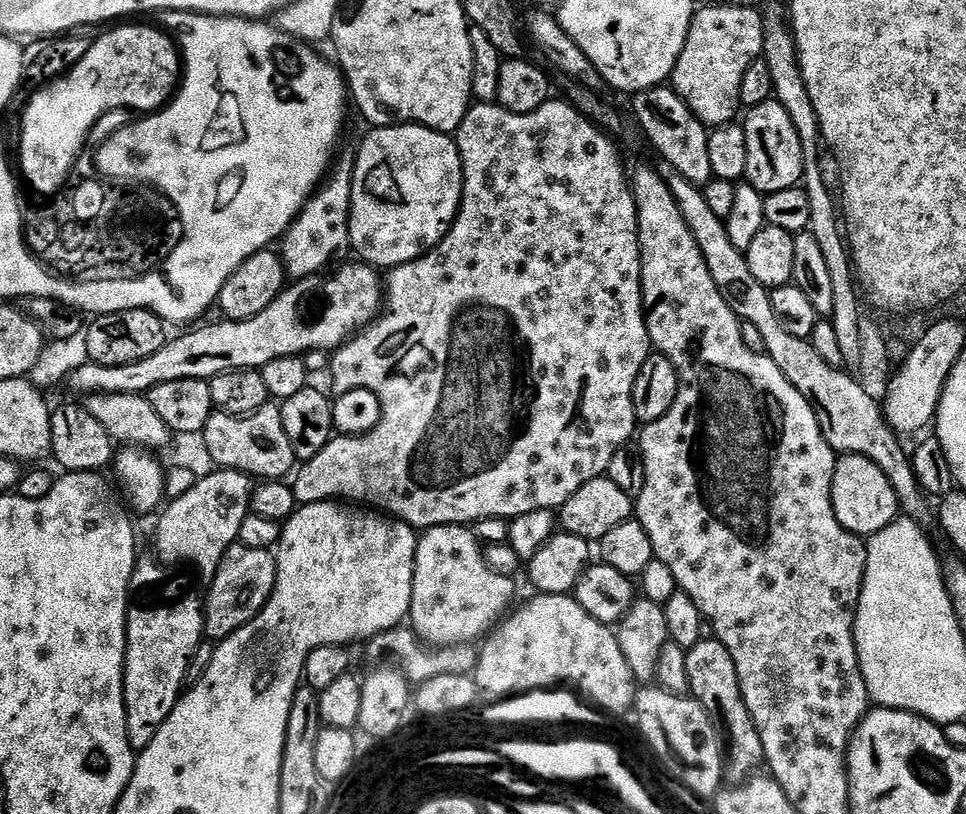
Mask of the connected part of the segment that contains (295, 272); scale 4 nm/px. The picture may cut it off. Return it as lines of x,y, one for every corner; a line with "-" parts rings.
338,168
327,177
326,183
308,201
303,212
282,237
282,259
291,279
293,276
296,280
304,280
322,271
339,252
349,251
352,239
353,173
349,169
347,172
344,168

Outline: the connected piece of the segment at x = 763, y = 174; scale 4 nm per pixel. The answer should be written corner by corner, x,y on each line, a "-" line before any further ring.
773,98
762,102
756,108
747,109
746,115
748,117
742,120
742,125
745,130
746,151
749,154
746,158
747,183
753,184
761,194
771,194
797,187
804,178
804,155
802,142
798,138
798,130
788,111

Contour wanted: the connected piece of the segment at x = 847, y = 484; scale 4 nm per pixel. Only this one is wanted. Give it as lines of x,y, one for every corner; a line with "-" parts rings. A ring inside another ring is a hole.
847,454
841,455
836,461
832,505
838,522
842,522
848,532
861,538
871,538
886,530
886,526
897,519
900,512
900,500
884,471
870,458

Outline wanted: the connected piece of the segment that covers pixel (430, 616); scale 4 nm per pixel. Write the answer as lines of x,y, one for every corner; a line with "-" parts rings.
463,524
434,526
417,539
410,628
433,649
472,646
468,644
487,637
513,607
517,581
496,572
488,564
480,543
481,537

